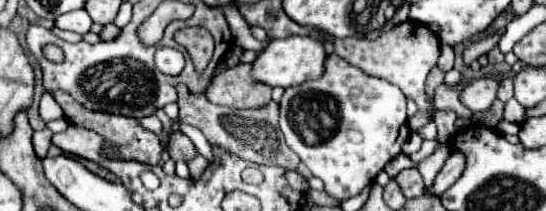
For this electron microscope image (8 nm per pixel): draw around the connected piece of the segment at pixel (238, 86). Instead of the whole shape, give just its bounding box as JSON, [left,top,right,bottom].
[207,63,271,109]

